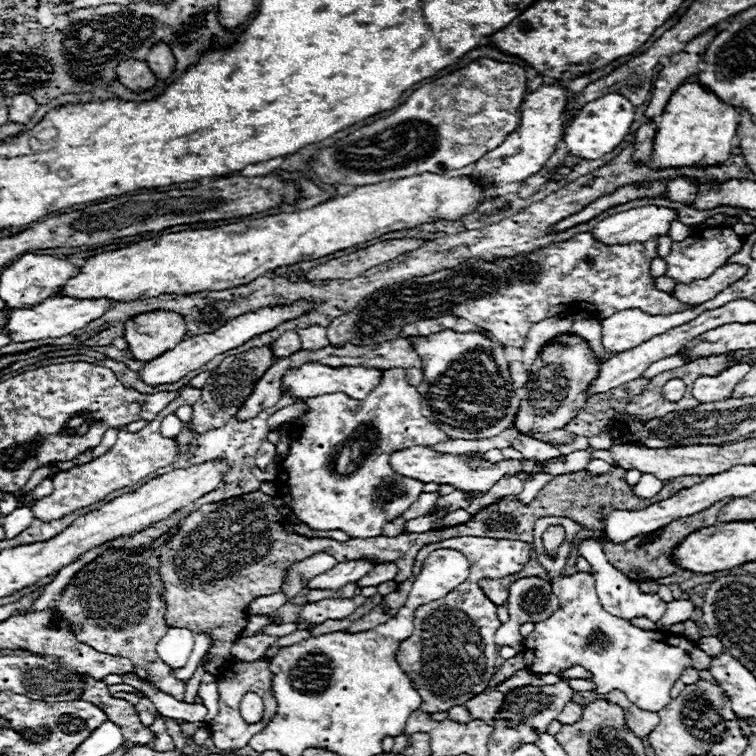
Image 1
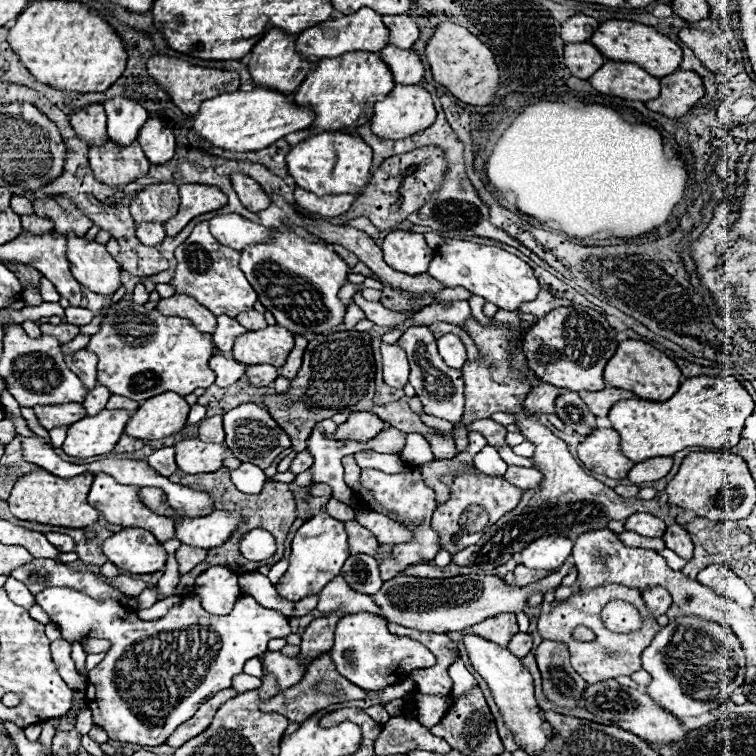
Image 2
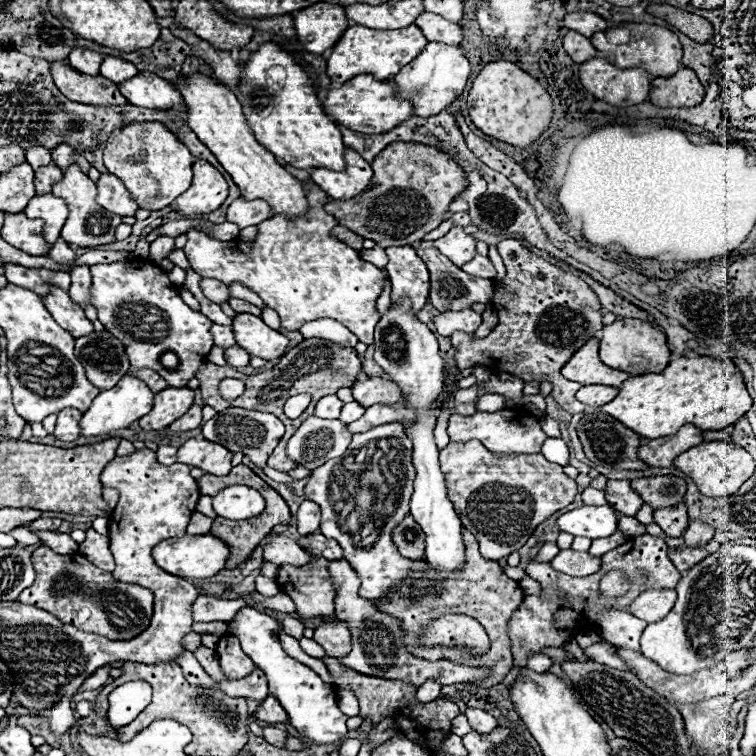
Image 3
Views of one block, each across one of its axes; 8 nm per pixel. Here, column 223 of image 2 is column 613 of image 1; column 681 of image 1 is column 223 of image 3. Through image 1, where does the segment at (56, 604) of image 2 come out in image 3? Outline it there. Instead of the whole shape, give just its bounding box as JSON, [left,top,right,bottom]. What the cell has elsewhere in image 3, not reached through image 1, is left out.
[218,636,254,680]

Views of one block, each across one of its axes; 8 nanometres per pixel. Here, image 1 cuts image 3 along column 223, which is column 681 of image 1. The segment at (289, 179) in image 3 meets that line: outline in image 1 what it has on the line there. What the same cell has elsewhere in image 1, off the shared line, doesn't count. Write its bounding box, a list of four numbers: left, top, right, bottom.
[652,82,738,166]

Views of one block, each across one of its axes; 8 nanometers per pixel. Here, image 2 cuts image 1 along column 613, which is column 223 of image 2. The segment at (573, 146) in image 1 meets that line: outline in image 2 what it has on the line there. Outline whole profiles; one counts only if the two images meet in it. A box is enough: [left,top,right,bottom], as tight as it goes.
[190,86,312,152]

